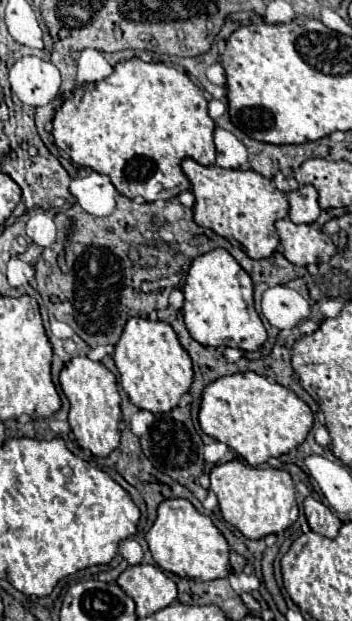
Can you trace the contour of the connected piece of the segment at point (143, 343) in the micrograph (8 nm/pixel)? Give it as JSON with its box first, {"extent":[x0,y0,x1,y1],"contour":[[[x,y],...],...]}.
{"extent":[114,317,192,413],"contour":[[[144,317],[128,319],[114,349],[114,363],[120,371],[122,389],[128,393],[130,401],[152,413],[174,409],[192,385],[192,359],[180,345],[174,329],[164,321],[150,321]]]}

